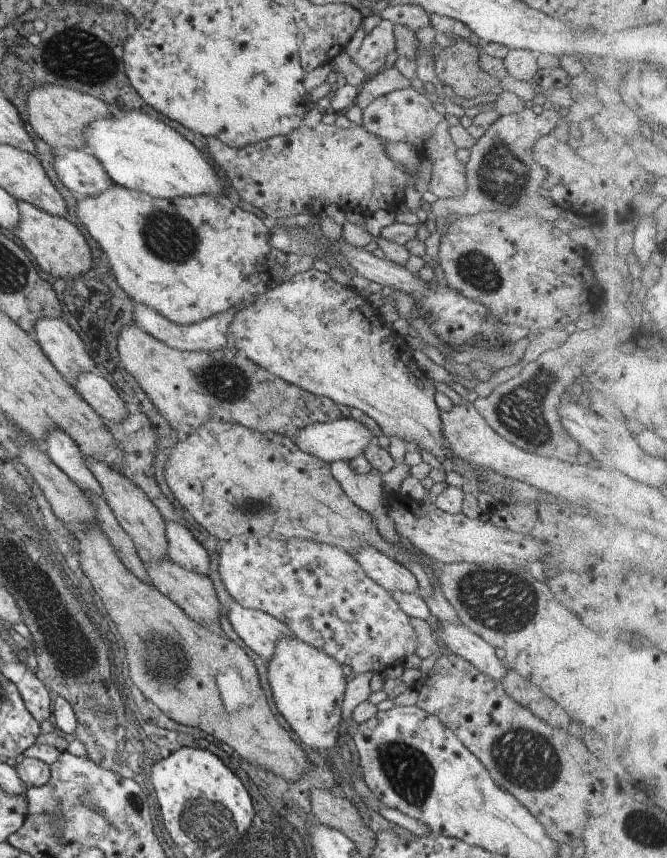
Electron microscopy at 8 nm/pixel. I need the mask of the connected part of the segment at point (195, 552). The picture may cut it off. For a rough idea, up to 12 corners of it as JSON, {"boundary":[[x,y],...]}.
{"boundary":[[166,521],[168,557],[210,577],[210,557],[188,528]]}

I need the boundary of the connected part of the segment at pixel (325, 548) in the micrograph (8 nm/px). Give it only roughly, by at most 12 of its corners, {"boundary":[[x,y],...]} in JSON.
{"boundary":[[310,539],[227,540],[234,601],[384,673],[416,652],[392,593]]}

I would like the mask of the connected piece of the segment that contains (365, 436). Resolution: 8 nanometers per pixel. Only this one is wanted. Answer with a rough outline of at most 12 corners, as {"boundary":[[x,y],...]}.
{"boundary":[[356,419],[308,424],[292,439],[326,462],[350,462],[375,439]]}

